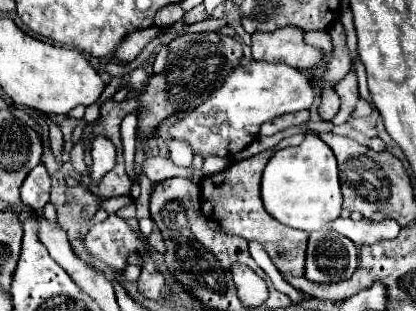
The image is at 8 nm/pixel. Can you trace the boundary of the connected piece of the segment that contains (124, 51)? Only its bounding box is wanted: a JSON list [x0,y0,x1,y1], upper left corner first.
[117,27,163,63]

